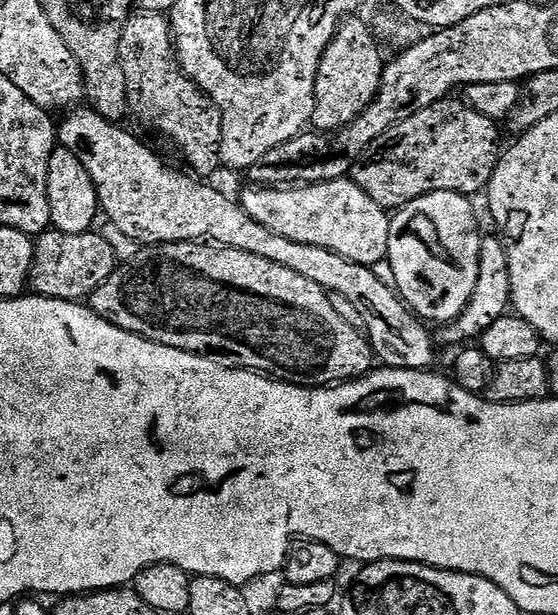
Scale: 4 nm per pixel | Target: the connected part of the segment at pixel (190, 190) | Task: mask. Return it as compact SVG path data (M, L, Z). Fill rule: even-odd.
M76 106L70 109L70 111L68 111L64 116L67 117L65 117L63 121L60 119L57 124L58 143L62 145L62 147L68 148L68 150L73 154L77 154L77 158L81 162L81 166L85 166L85 170L89 170L89 178L93 178L93 186L99 195L99 206L102 215L112 224L116 225L122 233L127 234L129 238L139 241L140 245L143 246L150 246L153 244L186 244L188 242L203 242L208 240L224 248L236 248L237 250L245 250L245 254L257 254L261 258L269 258L269 262L277 262L277 266L285 266L289 270L297 270L297 274L301 274L301 278L309 278L309 282L317 282L317 286L324 288L328 294L337 294L347 298L351 305L354 305L356 310L361 313L361 318L365 321L365 326L367 327L365 335L367 339L371 341L371 347L380 365L388 368L417 368L420 370L427 370L436 363L436 341L433 339L433 336L433 341L431 341L431 336L427 333L428 325L424 323L424 321L420 320L419 317L403 303L402 296L399 295L398 291L396 291L396 289L392 287L386 279L383 281L382 278L375 273L378 271L376 271L374 267L366 264L358 264L349 258L341 258L341 254L333 254L333 250L325 250L321 246L305 246L305 242L293 242L293 238L281 238L281 234L273 234L273 230L269 230L269 226L261 226L261 222L253 222L253 218L249 218L249 214L245 214L242 203L235 201L234 204L234 202L231 201L225 193L218 192L215 188L210 188L210 186L207 185L210 183L200 182L194 175L186 174L187 176L182 176L181 173L174 172L171 168L166 168L166 166L163 165L162 158L159 157L153 149L146 148L146 146L143 145L133 133L126 132L125 129L119 128L123 126L120 126L116 123L116 121L106 120L104 116L97 114L95 109L90 106Z

